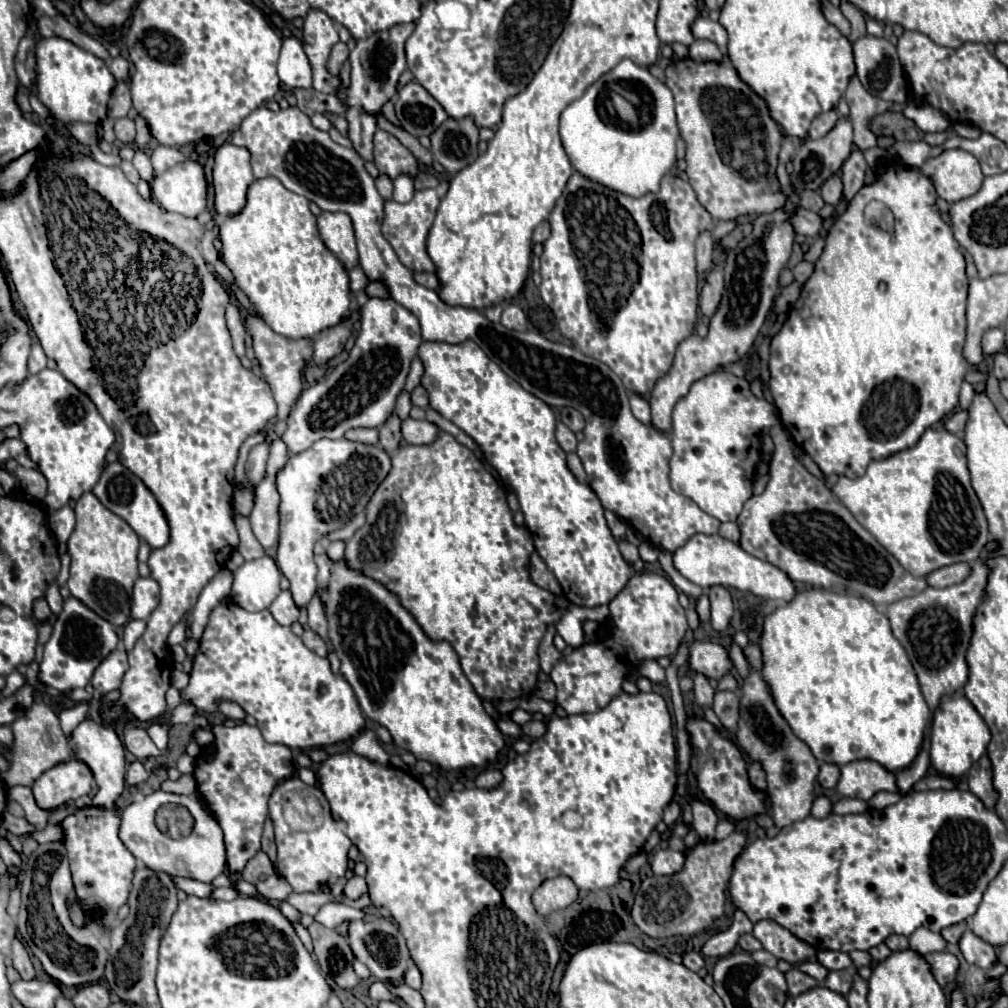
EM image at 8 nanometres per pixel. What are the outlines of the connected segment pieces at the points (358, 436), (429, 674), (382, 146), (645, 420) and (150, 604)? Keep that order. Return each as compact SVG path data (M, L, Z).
M352 428L346 432L346 438L364 444L378 444L378 432L374 428Z
M328 554L314 556L314 562L318 566L318 596L328 618L328 636L340 658L340 672L352 686L362 712L388 728L398 748L444 770L482 766L494 760L504 746L504 738L494 720L484 712L472 684L466 680L454 648L448 642L430 640L414 616L402 606L400 598L382 582L372 580L362 570L350 568L346 560L332 560Z
M382 128L374 134L374 164L382 174L390 176L392 180L400 174L416 176L418 172L418 162L412 152L404 148L394 134Z
M632 394L632 396L630 396L630 408L632 408L632 414L634 414L642 424L650 426L650 406L648 406L648 402L646 402L642 396Z
M138 578L132 596L132 618L146 620L158 606L158 596L160 596L160 586L154 578Z

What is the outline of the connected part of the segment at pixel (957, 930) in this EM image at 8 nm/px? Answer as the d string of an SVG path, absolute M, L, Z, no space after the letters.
M962 922L962 924L954 924L954 926L950 926L950 928L944 928L940 934L942 934L942 938L944 938L946 942L956 944L956 942L960 940L960 934L964 932L964 928L966 928L966 924Z

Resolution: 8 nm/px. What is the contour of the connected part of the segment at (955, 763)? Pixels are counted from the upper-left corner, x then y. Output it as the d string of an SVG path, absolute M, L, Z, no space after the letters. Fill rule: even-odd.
M962 692L946 694L940 700L940 706L934 710L932 718L932 730L930 730L930 758L934 768L950 778L964 776L970 766L986 752L986 746L990 742L990 730L982 716L976 712L976 708L962 696Z

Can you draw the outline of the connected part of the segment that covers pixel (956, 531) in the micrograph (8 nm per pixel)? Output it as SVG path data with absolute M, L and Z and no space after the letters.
M928 428L914 448L902 450L884 460L874 460L860 478L838 478L832 492L854 514L854 518L914 576L956 564L974 562L988 544L988 524L982 506L970 486L966 468L966 444L948 430Z

